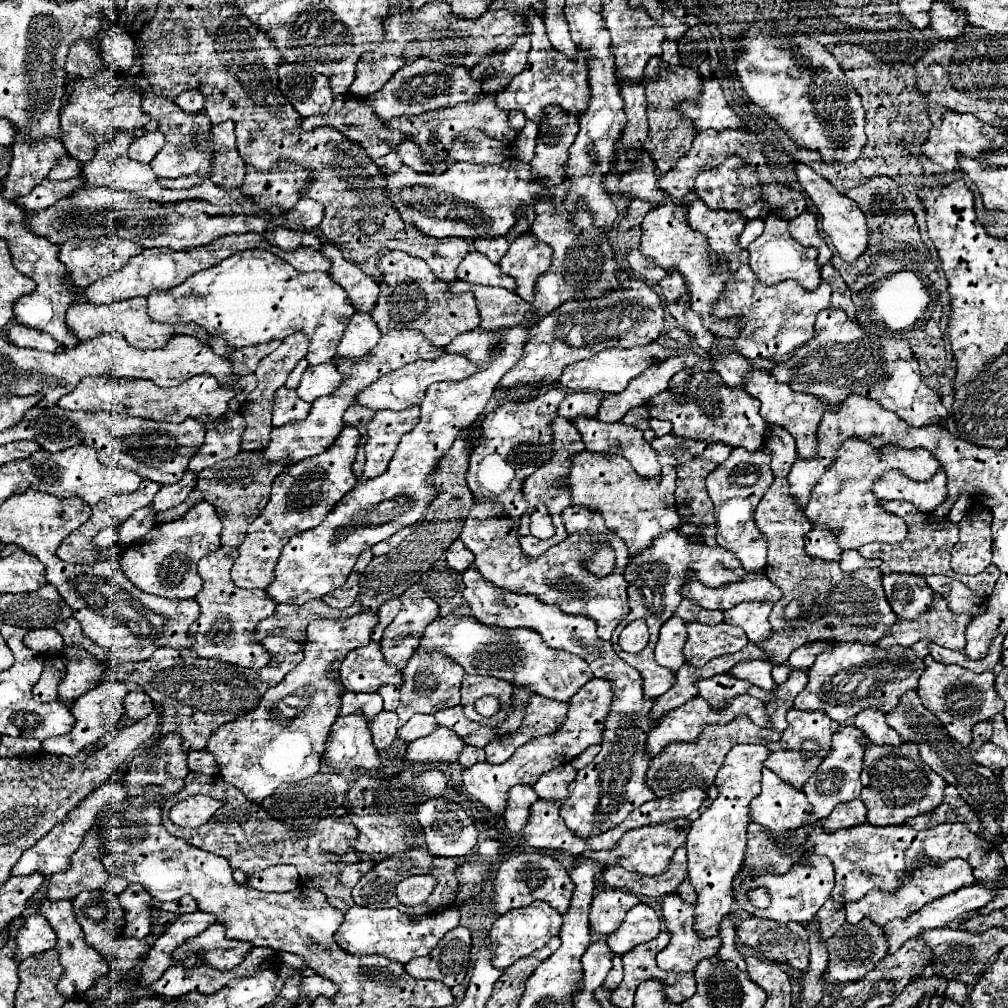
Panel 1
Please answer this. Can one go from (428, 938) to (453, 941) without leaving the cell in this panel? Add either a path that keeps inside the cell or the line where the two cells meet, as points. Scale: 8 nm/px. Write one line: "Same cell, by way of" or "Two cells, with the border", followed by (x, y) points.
Two cells, with the border (404, 965), (415, 958), (428, 956), (452, 928), (459, 926)

